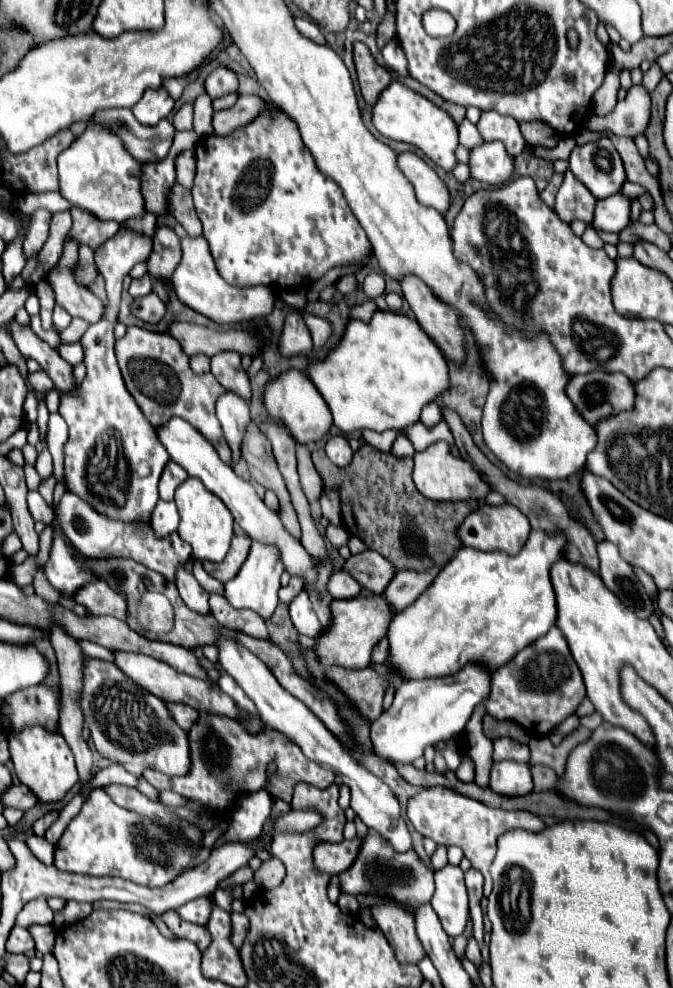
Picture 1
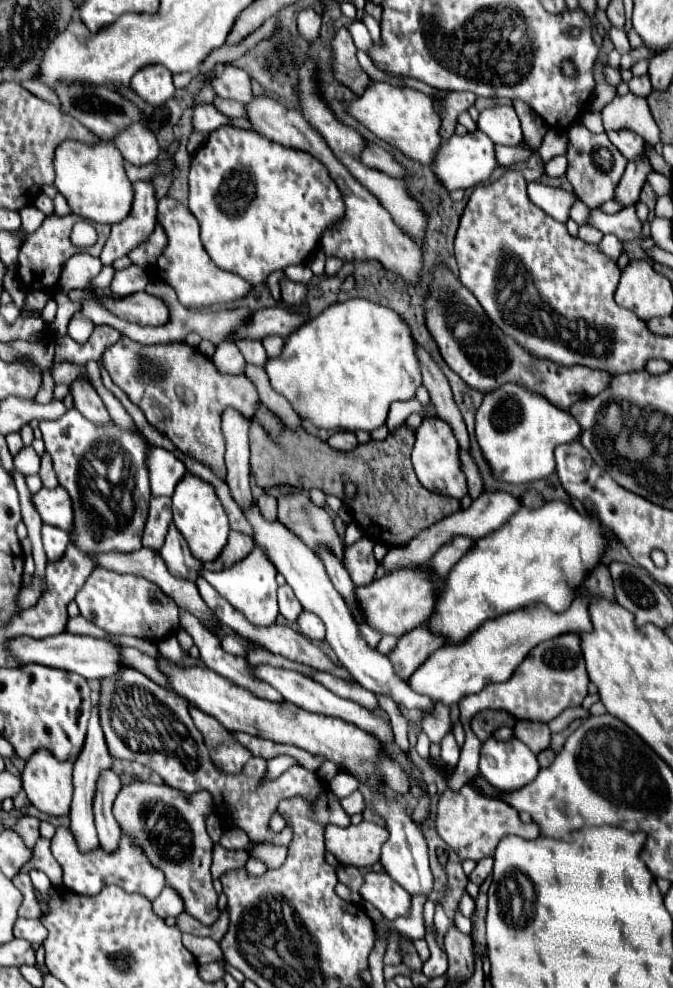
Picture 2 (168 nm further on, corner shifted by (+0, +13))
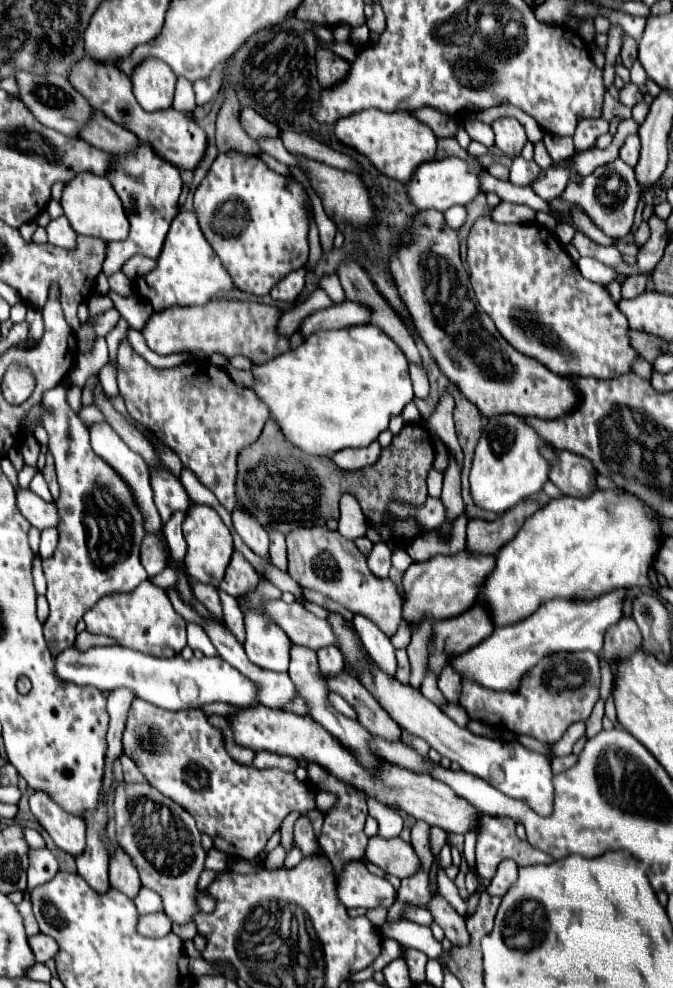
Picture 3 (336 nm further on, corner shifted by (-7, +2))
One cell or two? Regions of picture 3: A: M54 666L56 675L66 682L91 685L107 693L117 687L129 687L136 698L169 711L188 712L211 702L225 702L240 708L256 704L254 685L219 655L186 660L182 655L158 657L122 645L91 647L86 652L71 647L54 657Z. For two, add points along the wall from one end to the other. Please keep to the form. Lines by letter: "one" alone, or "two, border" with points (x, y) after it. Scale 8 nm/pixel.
A: one

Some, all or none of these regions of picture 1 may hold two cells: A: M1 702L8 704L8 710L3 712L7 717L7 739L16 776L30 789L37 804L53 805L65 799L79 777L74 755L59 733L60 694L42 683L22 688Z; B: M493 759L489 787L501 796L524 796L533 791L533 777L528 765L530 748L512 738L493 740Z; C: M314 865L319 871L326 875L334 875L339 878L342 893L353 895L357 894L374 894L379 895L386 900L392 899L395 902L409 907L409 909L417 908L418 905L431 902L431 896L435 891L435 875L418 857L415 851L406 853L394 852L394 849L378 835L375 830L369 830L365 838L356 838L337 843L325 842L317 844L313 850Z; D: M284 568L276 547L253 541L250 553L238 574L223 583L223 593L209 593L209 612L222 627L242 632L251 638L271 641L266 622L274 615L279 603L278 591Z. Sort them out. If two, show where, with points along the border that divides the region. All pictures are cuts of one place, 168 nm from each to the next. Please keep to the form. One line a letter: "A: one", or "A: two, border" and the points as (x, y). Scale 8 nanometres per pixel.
A: two, border (58, 733), (33, 725), (8, 736)
B: two, border (494, 762), (501, 759), (511, 759), (527, 763)
C: two, border (363, 839), (357, 856), (350, 867), (337, 876)
D: two, border (223, 593), (222, 595), (234, 607), (238, 609), (252, 609), (265, 622)

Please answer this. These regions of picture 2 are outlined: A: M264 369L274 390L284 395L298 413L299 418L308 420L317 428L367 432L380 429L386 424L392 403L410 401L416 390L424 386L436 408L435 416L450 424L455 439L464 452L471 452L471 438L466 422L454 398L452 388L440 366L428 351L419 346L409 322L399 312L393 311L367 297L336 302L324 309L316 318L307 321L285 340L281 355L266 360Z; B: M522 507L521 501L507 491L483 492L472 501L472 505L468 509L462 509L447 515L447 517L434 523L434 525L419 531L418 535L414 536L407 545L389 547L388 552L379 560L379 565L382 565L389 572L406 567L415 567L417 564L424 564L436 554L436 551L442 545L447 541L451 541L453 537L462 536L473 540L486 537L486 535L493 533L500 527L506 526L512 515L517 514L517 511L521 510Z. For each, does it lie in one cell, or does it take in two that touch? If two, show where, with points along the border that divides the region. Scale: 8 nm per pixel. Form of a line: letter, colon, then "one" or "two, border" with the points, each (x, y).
A: two, border (419, 346), (416, 351), (423, 385)
B: one

